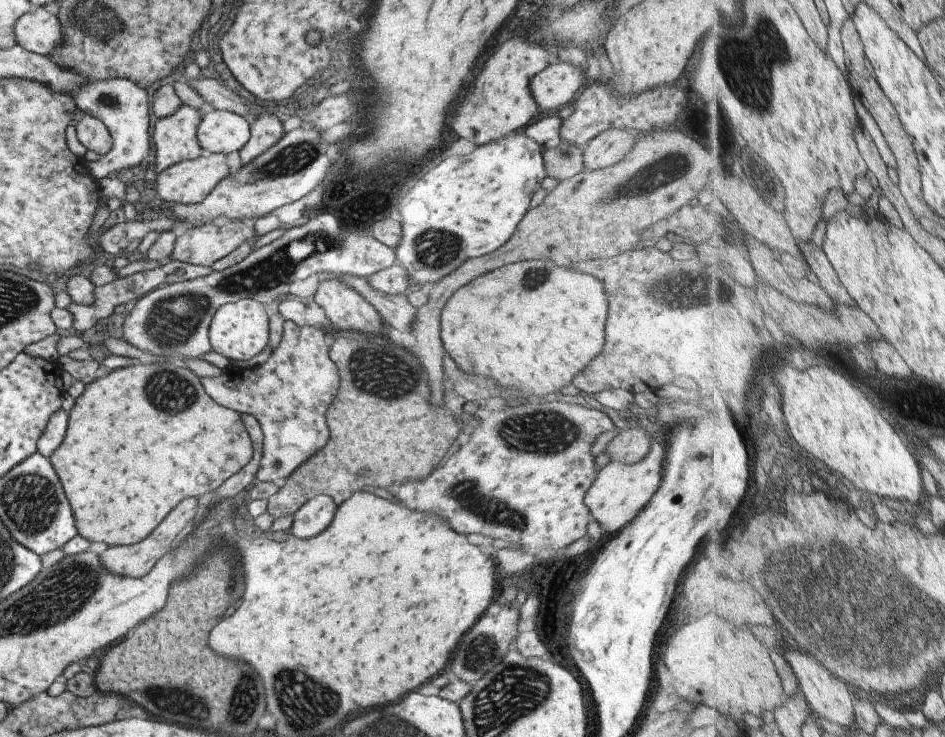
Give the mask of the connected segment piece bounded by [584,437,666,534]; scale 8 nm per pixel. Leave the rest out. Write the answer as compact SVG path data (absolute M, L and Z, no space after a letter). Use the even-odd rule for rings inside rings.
M652 437L650 452L636 464L624 462L609 462L602 468L586 491L584 504L588 508L591 518L598 524L606 526L606 534L616 534L622 526L626 526L638 511L654 496L662 476L662 462L664 462L663 446L657 437Z

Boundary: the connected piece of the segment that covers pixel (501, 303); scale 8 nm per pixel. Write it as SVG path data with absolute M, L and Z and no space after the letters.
M530 260L530 262L519 262L497 268L492 272L479 276L454 292L441 312L440 340L442 340L445 354L450 356L464 373L473 376L482 375L485 378L492 379L495 386L499 388L502 388L502 386L518 388L512 397L513 402L544 400L544 396L550 396L554 393L561 395L564 389L573 384L574 376L578 372L582 372L602 352L605 344L604 326L606 326L606 316L608 316L608 296L606 296L604 284L598 278L584 273L580 274L580 272L572 270L572 267L558 266L552 260Z

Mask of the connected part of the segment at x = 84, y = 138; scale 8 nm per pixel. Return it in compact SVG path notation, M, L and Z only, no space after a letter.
M85 113L84 118L78 122L76 129L76 136L79 142L90 150L101 156L106 156L108 150L112 150L112 138L106 126L98 120Z

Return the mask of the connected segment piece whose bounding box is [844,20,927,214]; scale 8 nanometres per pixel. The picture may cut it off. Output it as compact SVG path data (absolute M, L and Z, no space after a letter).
M848 20L846 26L844 26L844 44L846 48L846 56L848 60L848 66L850 66L850 82L854 84L854 90L858 92L858 98L862 102L863 106L871 114L873 119L878 124L879 128L883 131L893 154L897 158L899 169L899 185L904 192L904 196L908 198L908 202L912 204L914 212L916 214L922 214L922 206L927 204L924 200L922 192L922 174L920 174L920 162L918 162L918 154L916 154L916 148L914 148L914 142L912 142L912 136L910 132L906 130L906 126L902 124L902 119L894 102L886 96L886 91L880 86L874 74L874 70L870 70L868 66L868 60L866 59L866 50L864 50L864 40L860 38L860 30L856 28L854 20Z

